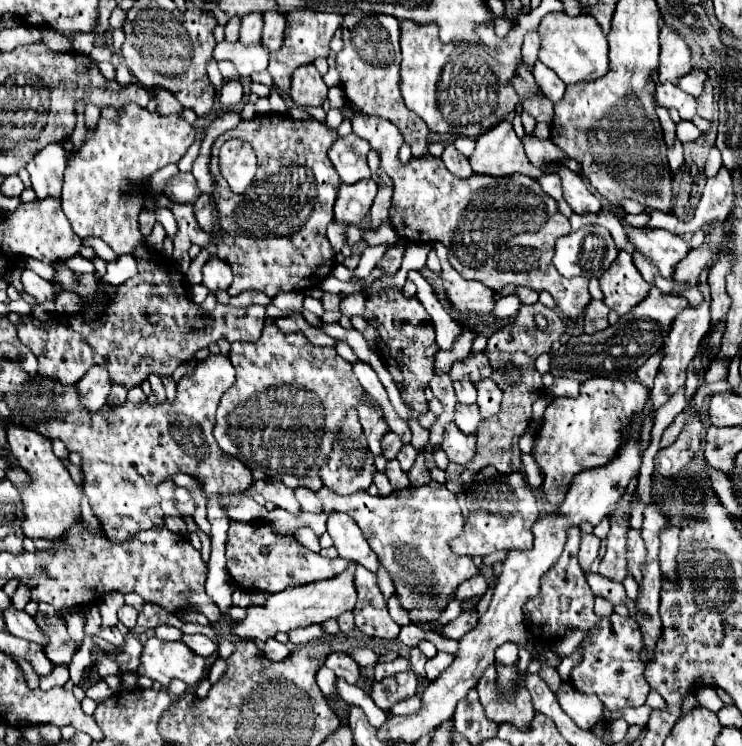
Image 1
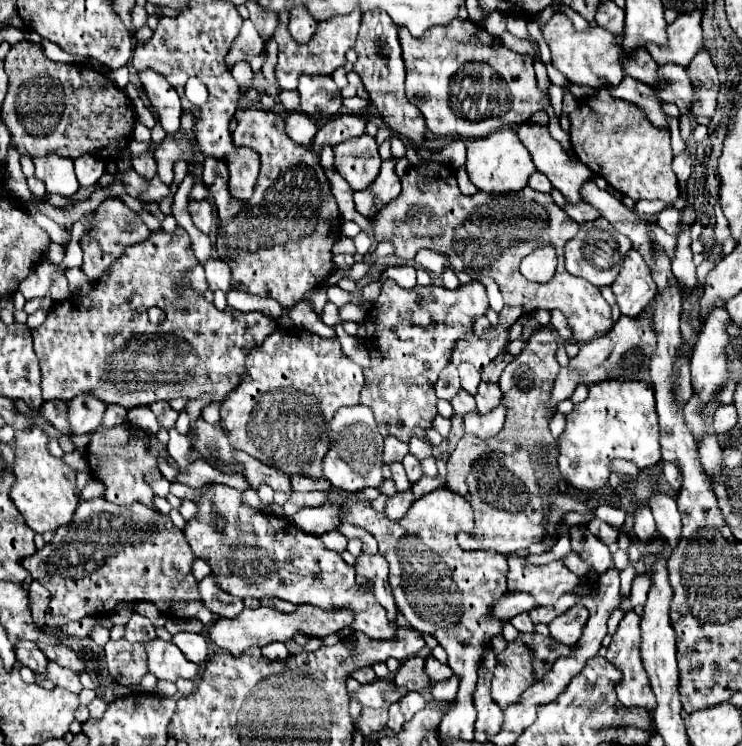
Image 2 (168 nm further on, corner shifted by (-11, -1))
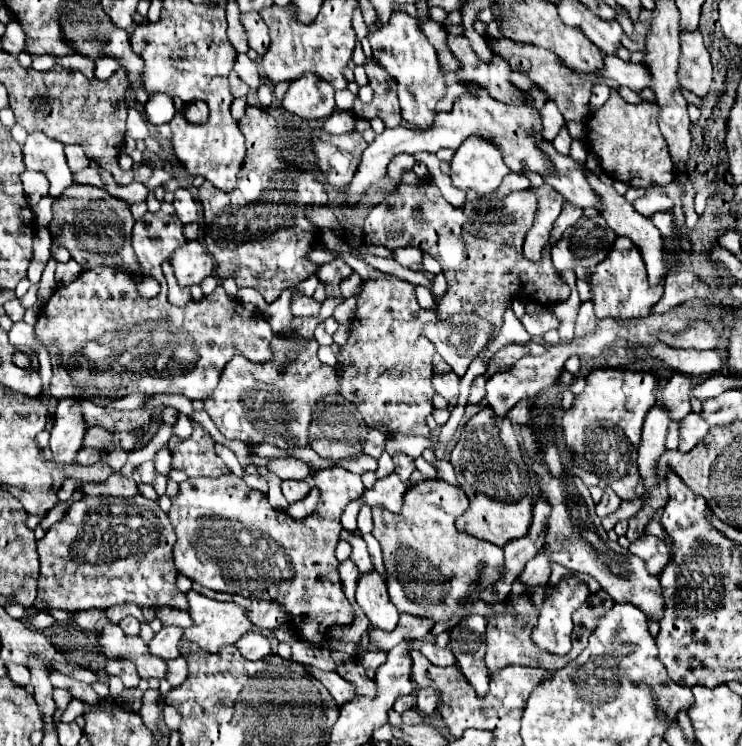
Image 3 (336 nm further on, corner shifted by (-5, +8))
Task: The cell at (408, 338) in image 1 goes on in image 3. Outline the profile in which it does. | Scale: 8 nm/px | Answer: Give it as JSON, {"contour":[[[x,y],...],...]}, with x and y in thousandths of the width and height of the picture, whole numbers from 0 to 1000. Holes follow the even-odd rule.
{"contour":[[[443,308],[434,315],[434,322],[442,332],[457,338],[487,373],[495,375],[481,402],[481,421],[473,434],[468,461],[454,477],[460,491],[457,528],[481,544],[497,574],[508,574],[522,584],[578,584],[573,560],[584,552],[581,534],[586,523],[581,515],[581,480],[586,475],[586,464],[567,450],[567,440],[589,432],[589,421],[567,416],[553,378],[524,367],[519,370],[489,349],[473,343],[474,330],[465,320],[457,320]]]}

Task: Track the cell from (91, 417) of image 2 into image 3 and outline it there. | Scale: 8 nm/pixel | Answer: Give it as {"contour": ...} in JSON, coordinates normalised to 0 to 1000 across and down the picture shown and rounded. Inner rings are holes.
{"contour":[[[101,534],[80,536],[77,560],[74,560],[74,571],[69,576],[69,592],[66,592],[74,619],[90,619],[90,622],[101,619],[101,609],[112,598],[115,574],[117,571],[109,558],[106,536]]]}

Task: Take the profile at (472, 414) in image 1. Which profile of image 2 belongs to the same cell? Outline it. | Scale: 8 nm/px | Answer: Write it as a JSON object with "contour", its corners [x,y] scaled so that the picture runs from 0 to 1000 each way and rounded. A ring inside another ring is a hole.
{"contour":[[[619,524],[619,527],[608,535],[608,543],[611,543],[611,551],[619,554],[619,556],[643,551],[643,546],[640,546],[640,535],[637,535],[632,527],[627,527],[627,524]]]}

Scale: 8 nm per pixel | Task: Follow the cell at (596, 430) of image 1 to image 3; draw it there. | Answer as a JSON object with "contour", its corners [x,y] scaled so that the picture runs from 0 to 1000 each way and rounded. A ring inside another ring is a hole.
{"contour":[[[818,493],[818,496],[799,496],[791,504],[791,517],[786,528],[775,531],[772,544],[759,555],[759,579],[764,598],[770,606],[775,606],[778,614],[786,614],[788,609],[788,582],[791,568],[802,563],[823,563],[840,574],[848,592],[853,598],[864,590],[864,568],[869,563],[869,555],[875,547],[880,547],[880,520],[885,517],[885,504],[880,499],[858,499],[858,496],[842,496],[842,493]]]}

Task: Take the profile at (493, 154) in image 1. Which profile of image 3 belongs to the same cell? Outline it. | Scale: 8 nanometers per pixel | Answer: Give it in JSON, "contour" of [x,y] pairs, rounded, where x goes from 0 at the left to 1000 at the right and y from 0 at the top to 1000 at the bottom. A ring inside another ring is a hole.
{"contour":[[[629,185],[608,214],[608,244],[619,255],[640,255],[659,260],[673,252],[675,241],[686,233],[675,204],[651,185]]]}

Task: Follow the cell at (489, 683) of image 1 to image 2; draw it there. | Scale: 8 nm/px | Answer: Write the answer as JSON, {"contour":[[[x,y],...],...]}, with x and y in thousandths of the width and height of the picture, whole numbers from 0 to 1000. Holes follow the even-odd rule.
{"contour":[[[702,849],[697,854],[697,859],[686,862],[683,870],[670,878],[670,894],[667,894],[667,905],[664,905],[664,921],[662,921],[664,940],[675,950],[683,950],[683,948],[699,942],[699,934],[710,926],[710,921],[721,918],[721,913],[726,913],[726,908],[732,908],[743,897],[748,883],[756,878],[764,878],[767,870],[770,867],[756,865],[748,857],[737,857],[724,849]]]}

